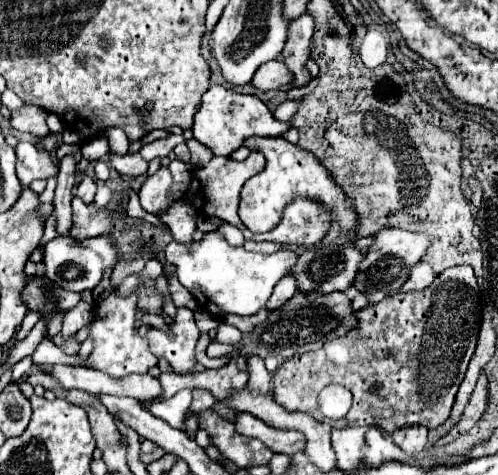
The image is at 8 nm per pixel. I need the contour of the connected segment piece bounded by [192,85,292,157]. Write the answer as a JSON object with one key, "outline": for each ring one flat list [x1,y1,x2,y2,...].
{"outline":[[212,85,202,97,202,105,194,117,192,133,194,133,194,139,200,141,202,145,210,147,214,151,214,155,228,157,251,136,280,137,290,127,292,127,290,121,284,123,284,121,272,119,270,109,256,95,242,95,242,93,236,93,222,85]]}

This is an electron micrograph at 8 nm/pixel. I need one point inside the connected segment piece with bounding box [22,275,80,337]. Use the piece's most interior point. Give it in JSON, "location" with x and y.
{"location":[39,294]}

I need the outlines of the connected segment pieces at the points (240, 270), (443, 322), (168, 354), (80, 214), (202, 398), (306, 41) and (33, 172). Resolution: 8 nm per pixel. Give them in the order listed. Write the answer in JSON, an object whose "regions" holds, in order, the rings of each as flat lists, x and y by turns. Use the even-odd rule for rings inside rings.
{"regions":[[[216,231,206,233,202,241,194,241,190,247,172,241,166,245,164,255,166,261,176,267,178,281,192,293,198,307,212,313,214,317,222,317,226,313,254,315,260,307,266,305,274,285,298,261,298,255,288,249,264,255,250,253,244,247,230,247]],[[456,265,456,267,450,267,446,269,444,273,440,273,434,283,422,291,408,291,408,293,394,293,394,295,388,295,384,301,380,303,374,303,374,305,368,305,364,307,362,311,358,311,358,317,360,317,360,325,358,325,358,333,356,335,346,335,346,337,336,337,332,341,328,341,322,349,318,351,310,351,310,353,304,353,304,355,294,355,290,359,286,359,272,375,272,383,274,383,274,399,278,405,282,405,284,409,288,411,302,411,302,413,316,413,312,417,316,417,318,421,326,421,326,417,318,415,318,407,314,407,314,401,316,401,316,395,318,391,328,385,328,383,338,383,338,385,344,385,352,391,354,395,354,401,352,401,352,409,348,413,346,419,342,421,328,421,332,427,336,429,344,429,344,427,354,427,354,425,378,425,378,427,384,427,388,433,392,433,394,429,400,429,404,425,424,425,428,429,434,429,438,425,442,425,448,415,450,415,450,409,452,409,452,403,454,403,454,395,458,391,458,385,462,383,464,379,464,373,466,373,466,367,468,367,468,361,474,353,474,347,476,347,476,339,478,339,478,331,480,331,480,315,482,315,482,307,480,307,480,297,478,297,478,283,476,283,476,277,474,277,474,271,470,265],[372,383,378,383,380,389,376,393,370,393,370,385]],[[178,309,174,321,172,321,172,331,174,331,174,339,170,339,164,331,156,331,150,329,148,331,148,343,150,343,150,351,160,357,166,359,172,365,174,373,180,375,192,375,196,359,194,359,194,347,196,341,200,337,200,331,194,323,194,315,190,309]],[[72,197,72,227,70,227,70,237,76,241,104,235,106,231,112,229,112,211,98,209,94,203,84,203,80,197]],[[192,389,192,405,190,411,206,411,216,403,212,393,202,391,202,389]],[[304,13,296,21,292,21,292,27,288,29,288,43,282,51,284,63,294,73,292,87,304,87,310,83,310,71,306,69,306,61,310,59,310,43,314,35,314,19,310,13]],[[18,143,16,157,16,175,24,187,28,187,34,179,46,179,58,173,48,151,38,151,32,143]]]}

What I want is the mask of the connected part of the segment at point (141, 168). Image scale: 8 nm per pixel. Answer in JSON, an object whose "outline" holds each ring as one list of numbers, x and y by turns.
{"outline":[[110,153,110,159,112,159,112,167,120,173,120,175,130,175,130,177,136,177,136,175,142,175,146,173,148,169,148,163,136,153,136,155,124,155,124,157,118,157,118,155,112,155]]}

